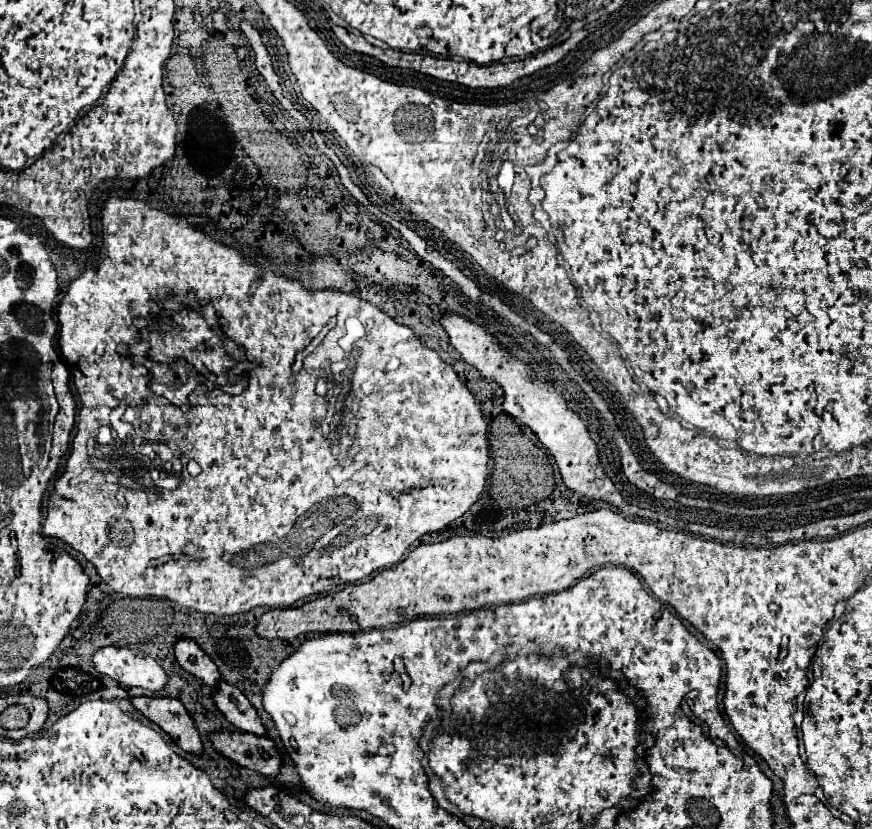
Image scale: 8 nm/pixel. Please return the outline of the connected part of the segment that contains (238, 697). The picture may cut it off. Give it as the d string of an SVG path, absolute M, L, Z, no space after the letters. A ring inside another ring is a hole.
M219 682L215 690L215 704L225 714L225 718L243 732L251 732L257 736L267 736L261 716L257 714L255 706L249 698L233 684Z

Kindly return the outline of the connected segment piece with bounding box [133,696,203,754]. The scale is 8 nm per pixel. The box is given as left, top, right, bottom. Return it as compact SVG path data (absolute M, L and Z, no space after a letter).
M139 696L133 700L133 706L159 724L173 740L175 744L191 754L201 754L203 752L203 740L199 736L199 730L195 726L195 720L187 712L187 708L173 698L149 698L149 696Z

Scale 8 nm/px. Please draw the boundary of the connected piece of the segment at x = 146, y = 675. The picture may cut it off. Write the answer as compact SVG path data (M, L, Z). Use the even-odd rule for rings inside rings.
M105 646L93 656L93 664L101 674L115 678L129 688L141 686L159 692L167 686L169 680L165 668L141 650Z

